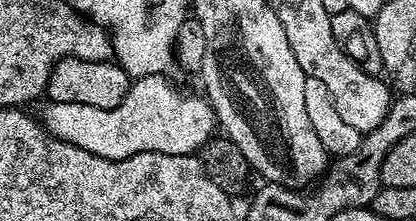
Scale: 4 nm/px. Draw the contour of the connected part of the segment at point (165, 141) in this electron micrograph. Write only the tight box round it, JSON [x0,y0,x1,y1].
[42,76,218,160]

